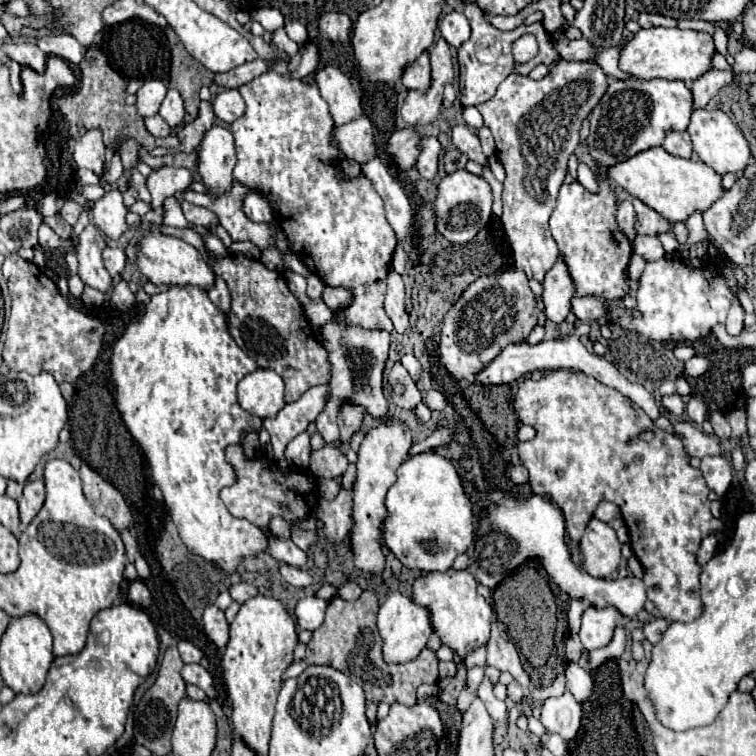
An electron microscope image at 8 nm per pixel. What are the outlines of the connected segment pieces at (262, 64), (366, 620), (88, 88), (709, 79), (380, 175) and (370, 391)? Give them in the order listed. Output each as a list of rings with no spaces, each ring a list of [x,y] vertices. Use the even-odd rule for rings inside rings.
[[[255,60],[255,62],[249,62],[249,64],[243,64],[243,66],[237,66],[229,72],[223,72],[223,74],[215,74],[215,84],[219,88],[239,88],[247,82],[251,82],[255,76],[259,76],[261,72],[265,72],[269,68],[269,64],[265,60]]]
[[[365,590],[355,602],[347,602],[339,596],[329,600],[325,620],[313,632],[309,640],[305,662],[307,664],[327,664],[347,676],[353,674],[353,680],[357,680],[357,684],[365,690],[367,700],[375,700],[375,702],[385,700],[387,704],[399,702],[405,706],[413,706],[419,684],[423,682],[437,684],[439,658],[435,650],[423,648],[415,660],[409,660],[403,664],[387,664],[383,660],[383,640],[375,624],[377,610],[379,610],[379,602],[377,602],[375,592],[371,590]],[[311,644],[317,644],[317,648],[313,648]]]
[[[89,48],[85,52],[83,58],[83,66],[81,66],[81,84],[77,90],[64,95],[62,97],[52,97],[50,105],[53,110],[61,112],[61,116],[67,120],[69,124],[69,136],[76,138],[81,128],[86,130],[99,128],[103,132],[103,140],[107,146],[113,144],[113,140],[121,134],[125,138],[137,138],[137,142],[141,144],[139,156],[143,162],[147,162],[153,170],[157,170],[159,166],[165,164],[173,164],[173,166],[195,166],[195,154],[175,154],[173,160],[163,160],[163,158],[155,158],[151,156],[153,150],[153,136],[147,132],[143,118],[137,116],[137,108],[135,106],[127,106],[125,104],[125,86],[127,82],[109,68],[105,54],[99,48]]]
[[[709,70],[705,76],[691,82],[691,94],[693,94],[693,108],[705,108],[705,104],[727,84],[731,84],[735,78],[733,72],[721,72],[721,70]]]
[[[375,158],[369,164],[361,166],[361,172],[373,182],[375,190],[383,198],[387,222],[391,224],[399,244],[403,244],[407,234],[409,234],[411,222],[413,222],[411,204],[409,204],[409,198],[407,198],[403,186],[389,174],[387,166],[379,158]]]
[[[329,322],[323,328],[317,330],[319,336],[329,336],[329,362],[333,366],[331,376],[331,398],[329,404],[325,404],[325,410],[317,416],[315,426],[317,432],[323,436],[325,444],[331,448],[341,446],[339,428],[336,424],[337,408],[345,400],[353,400],[355,404],[361,404],[369,414],[373,414],[375,420],[381,420],[389,414],[389,402],[383,396],[383,368],[387,362],[387,350],[389,350],[389,334],[387,332],[365,332],[363,328],[341,328],[337,322]]]

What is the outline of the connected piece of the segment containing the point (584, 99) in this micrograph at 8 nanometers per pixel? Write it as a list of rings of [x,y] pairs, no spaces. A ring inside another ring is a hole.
[[[559,60],[545,80],[531,80],[517,72],[509,74],[499,84],[497,94],[477,106],[485,126],[495,136],[497,156],[507,172],[501,220],[513,248],[515,268],[523,270],[527,278],[541,282],[559,256],[547,222],[567,172],[567,160],[579,144],[581,120],[597,106],[605,88],[607,78],[597,64]]]

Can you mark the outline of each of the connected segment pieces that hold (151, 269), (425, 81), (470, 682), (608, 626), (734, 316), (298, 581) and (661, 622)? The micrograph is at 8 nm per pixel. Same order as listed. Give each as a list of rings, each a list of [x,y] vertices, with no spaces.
[[[149,232],[145,234],[139,242],[137,242],[137,268],[139,272],[153,284],[169,284],[169,286],[199,286],[203,290],[209,288],[209,284],[213,284],[215,274],[209,268],[209,264],[203,260],[201,252],[197,248],[193,248],[191,244],[185,244],[179,238],[171,238],[165,236],[161,232]]]
[[[423,52],[413,64],[409,64],[401,76],[401,82],[407,90],[425,90],[431,80],[429,68],[429,54]]]
[[[479,666],[469,668],[469,670],[467,670],[467,686],[469,686],[471,690],[477,690],[479,684],[481,684],[481,680],[483,680],[483,676],[485,676],[483,668],[479,668]]]
[[[593,606],[585,608],[579,630],[579,638],[585,650],[593,652],[611,642],[617,624],[617,614],[619,612],[615,608],[593,608]]]
[[[733,298],[733,302],[731,302],[731,310],[729,310],[729,316],[727,316],[727,332],[731,334],[731,336],[737,336],[737,334],[741,334],[741,330],[743,330],[743,318],[745,318],[745,310],[743,310],[743,306],[741,306],[741,302],[737,300],[737,298]]]
[[[282,565],[278,570],[285,581],[290,585],[303,588],[310,585],[312,582],[312,577],[301,569],[289,565]]]
[[[653,618],[651,622],[647,622],[643,626],[643,632],[645,632],[645,638],[651,642],[651,644],[657,644],[661,640],[661,634],[665,632],[665,628],[669,626],[669,622],[665,618]]]

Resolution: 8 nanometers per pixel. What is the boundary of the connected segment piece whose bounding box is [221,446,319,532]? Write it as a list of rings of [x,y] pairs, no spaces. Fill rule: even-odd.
[[[229,446],[227,448],[227,460],[233,464],[237,472],[237,482],[229,488],[221,490],[221,500],[227,506],[227,510],[235,518],[245,518],[267,532],[269,520],[273,516],[283,516],[285,520],[299,520],[311,512],[311,508],[317,502],[317,482],[313,476],[303,472],[289,472],[283,474],[277,470],[273,462],[267,460],[245,460],[241,446]],[[285,504],[285,508],[281,508]]]

